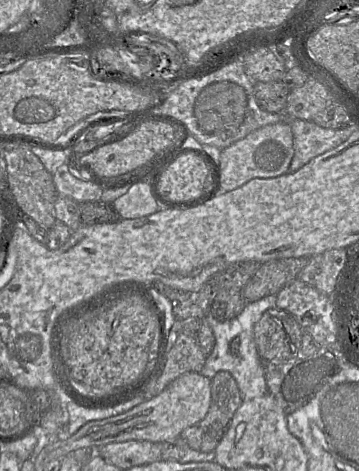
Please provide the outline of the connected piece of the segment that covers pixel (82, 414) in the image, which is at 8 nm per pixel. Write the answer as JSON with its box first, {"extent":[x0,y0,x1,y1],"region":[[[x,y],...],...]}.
{"extent":[66,397,147,434],"region":[[[134,397],[122,403],[118,403],[108,408],[87,408],[77,404],[73,400],[66,399],[66,409],[69,415],[68,432],[75,434],[83,425],[90,421],[102,420],[124,413],[141,402],[147,400],[146,397]]]}

